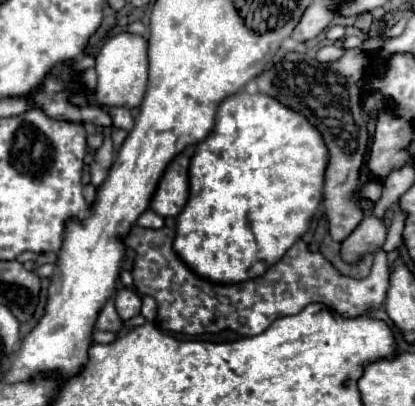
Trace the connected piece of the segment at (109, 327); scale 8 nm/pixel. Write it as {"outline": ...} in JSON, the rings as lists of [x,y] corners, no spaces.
{"outline":[[[108,299],[104,309],[100,311],[98,321],[96,321],[96,329],[100,329],[100,331],[112,331],[112,333],[122,331],[122,319],[118,317],[118,313],[114,309],[114,299]]]}

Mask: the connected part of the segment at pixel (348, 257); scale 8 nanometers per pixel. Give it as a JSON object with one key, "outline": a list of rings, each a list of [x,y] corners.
{"outline":[[[366,215],[356,231],[342,243],[342,259],[346,263],[358,261],[366,253],[374,253],[386,241],[386,223],[376,215]]]}

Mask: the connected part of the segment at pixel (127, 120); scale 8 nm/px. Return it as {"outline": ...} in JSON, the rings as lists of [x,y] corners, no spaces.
{"outline":[[[112,107],[108,113],[110,113],[110,117],[112,117],[112,127],[126,129],[126,131],[132,129],[134,119],[132,119],[132,115],[130,115],[130,111],[128,111],[126,107]]]}

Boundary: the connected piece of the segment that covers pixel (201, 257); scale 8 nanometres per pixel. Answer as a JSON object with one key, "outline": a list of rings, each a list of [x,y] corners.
{"outline":[[[238,91],[238,93],[230,95],[228,99],[224,99],[220,103],[220,107],[216,111],[214,129],[202,143],[196,145],[196,153],[190,161],[190,199],[188,199],[186,207],[182,209],[182,213],[178,215],[178,233],[174,239],[176,253],[180,255],[180,259],[184,259],[184,263],[188,263],[188,267],[192,267],[192,271],[196,271],[198,275],[202,275],[214,283],[240,283],[240,281],[260,277],[270,265],[280,261],[282,255],[308,231],[310,221],[322,201],[324,167],[326,165],[328,165],[328,147],[324,147],[324,139],[322,139],[320,131],[316,131],[316,127],[312,127],[312,123],[308,123],[308,119],[304,119],[304,115],[300,115],[298,111],[292,111],[290,107],[284,107],[278,99],[272,99],[270,95],[264,95],[264,93],[250,95],[246,91]]]}

